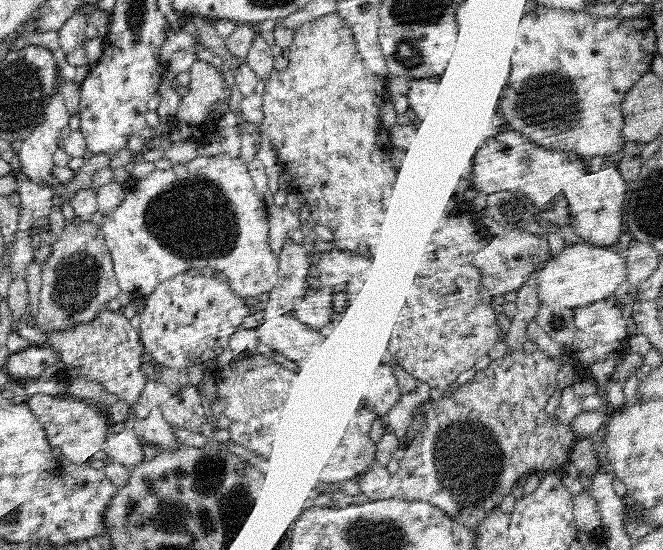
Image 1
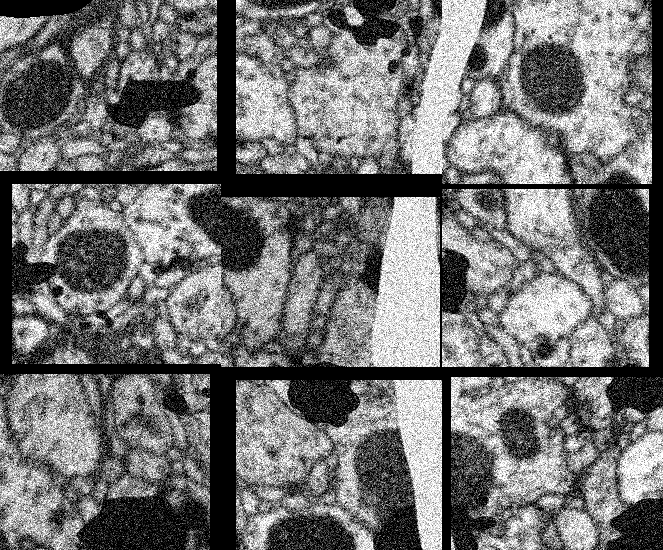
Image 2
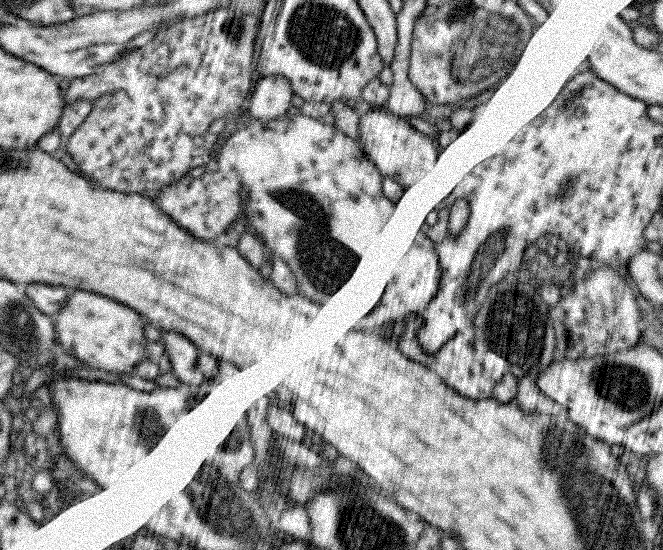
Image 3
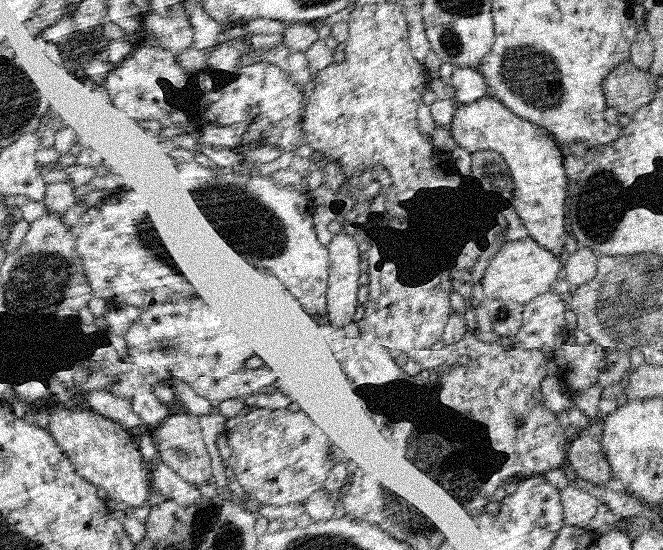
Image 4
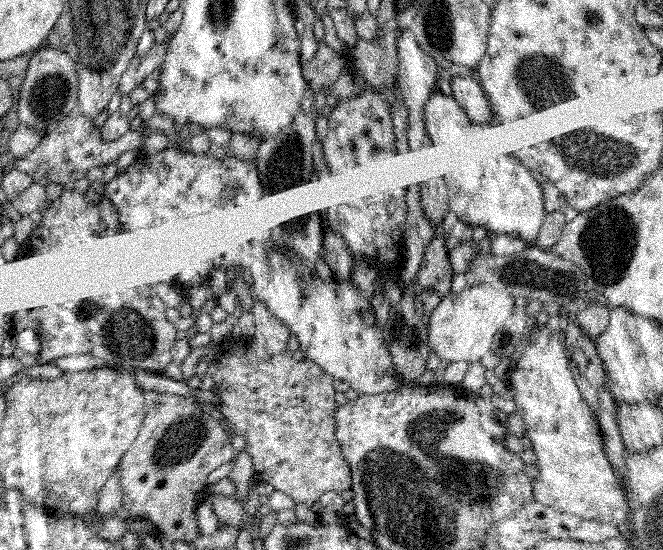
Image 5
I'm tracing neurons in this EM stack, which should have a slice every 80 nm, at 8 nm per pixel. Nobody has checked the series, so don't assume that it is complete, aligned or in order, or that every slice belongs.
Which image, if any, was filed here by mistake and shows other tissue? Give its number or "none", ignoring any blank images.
3

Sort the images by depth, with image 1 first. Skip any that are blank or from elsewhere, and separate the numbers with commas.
1, 4, 2, 5

